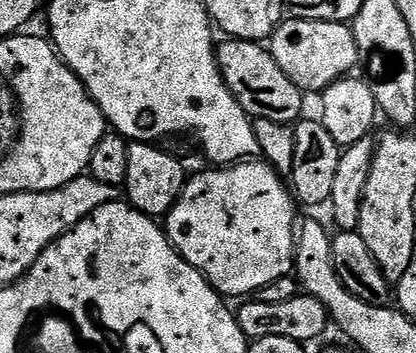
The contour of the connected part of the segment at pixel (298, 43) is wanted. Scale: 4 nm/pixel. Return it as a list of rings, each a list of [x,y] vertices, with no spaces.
[[[290,17],[282,21],[274,32],[267,49],[275,64],[287,72],[287,76],[303,92],[320,92],[333,82],[346,77],[359,62],[357,45],[352,29],[344,22],[317,22],[315,19]]]

